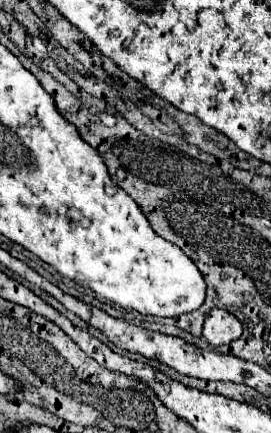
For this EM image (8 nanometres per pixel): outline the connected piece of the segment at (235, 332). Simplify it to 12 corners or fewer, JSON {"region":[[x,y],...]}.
{"region":[[224,309],[206,313],[202,337],[226,345],[242,335],[242,323]]}

